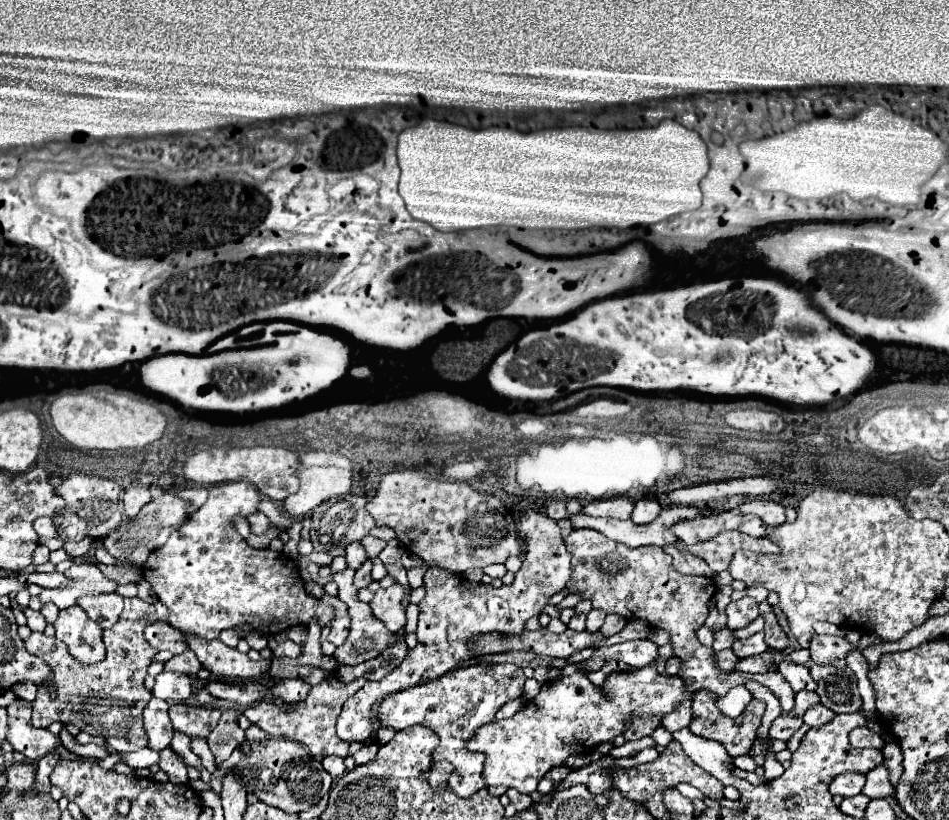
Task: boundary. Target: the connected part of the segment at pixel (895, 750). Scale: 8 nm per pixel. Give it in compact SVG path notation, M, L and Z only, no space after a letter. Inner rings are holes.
M890 741L884 745L882 753L884 753L884 765L890 771L890 783L892 783L892 787L896 787L896 783L902 775L902 751L900 751L898 743Z

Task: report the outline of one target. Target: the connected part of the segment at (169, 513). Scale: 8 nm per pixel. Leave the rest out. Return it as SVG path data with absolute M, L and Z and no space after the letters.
M166 493L166 495L162 495L160 499L150 501L150 503L138 513L138 517L134 517L132 521L126 521L126 523L120 525L118 529L114 529L110 535L106 535L106 537L102 539L102 545L104 545L104 549L106 549L112 557L116 557L118 561L124 561L124 563L132 563L132 565L142 567L142 565L146 563L148 555L150 555L148 543L160 533L160 529L164 529L164 527L168 527L168 525L178 525L178 523L182 523L186 517L188 517L188 515L186 515L186 503L184 503L180 497Z

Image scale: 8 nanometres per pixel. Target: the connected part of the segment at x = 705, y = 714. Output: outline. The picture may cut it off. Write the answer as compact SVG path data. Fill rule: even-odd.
M698 689L692 697L692 721L688 725L688 729L704 739L712 739L724 745L724 749L728 751L730 757L738 757L738 755L748 755L754 739L756 739L756 729L761 723L761 719L766 710L766 704L758 699L753 699L746 707L740 717L731 719L726 717L718 707L716 707L716 699L714 693L710 693L708 689Z

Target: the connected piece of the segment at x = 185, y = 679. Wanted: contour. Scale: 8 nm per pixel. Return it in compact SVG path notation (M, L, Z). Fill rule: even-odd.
M164 671L156 677L156 685L154 685L152 695L158 699L164 699L168 703L186 701L192 695L192 679L184 673Z

